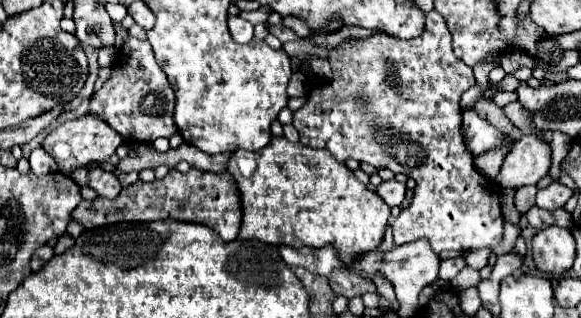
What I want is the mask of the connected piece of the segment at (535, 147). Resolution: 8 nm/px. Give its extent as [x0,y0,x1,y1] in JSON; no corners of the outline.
[495,136,551,188]

